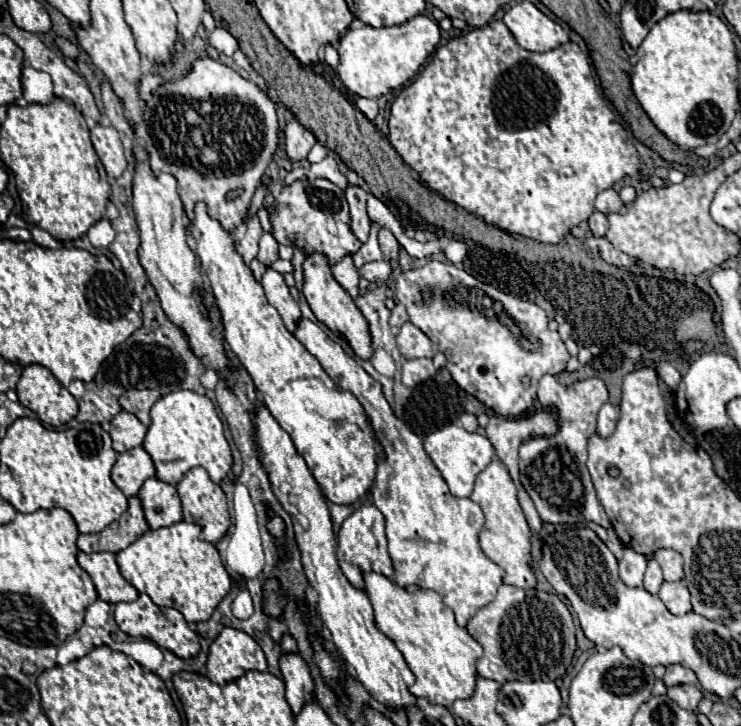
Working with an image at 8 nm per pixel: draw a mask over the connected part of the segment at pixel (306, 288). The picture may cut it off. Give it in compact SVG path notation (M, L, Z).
M307 255L305 257L305 261L303 261L303 295L305 295L311 311L315 313L317 321L325 323L335 335L341 335L343 339L347 339L351 349L361 359L369 359L373 355L367 321L361 315L361 311L355 307L351 295L335 281L335 277L331 273L331 263L329 263L329 259L325 259L325 255Z

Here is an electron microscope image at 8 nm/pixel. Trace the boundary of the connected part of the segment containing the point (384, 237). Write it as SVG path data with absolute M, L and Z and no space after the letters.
M387 229L379 231L379 245L381 245L381 251L383 251L387 261L393 261L393 259L399 257L399 247L401 245L397 243L397 239L393 237L391 231L387 231Z

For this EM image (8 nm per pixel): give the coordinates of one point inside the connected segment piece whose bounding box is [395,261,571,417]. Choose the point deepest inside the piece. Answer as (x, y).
(498, 346)

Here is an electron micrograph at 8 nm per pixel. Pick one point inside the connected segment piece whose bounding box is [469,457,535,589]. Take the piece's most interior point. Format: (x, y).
(506, 540)

